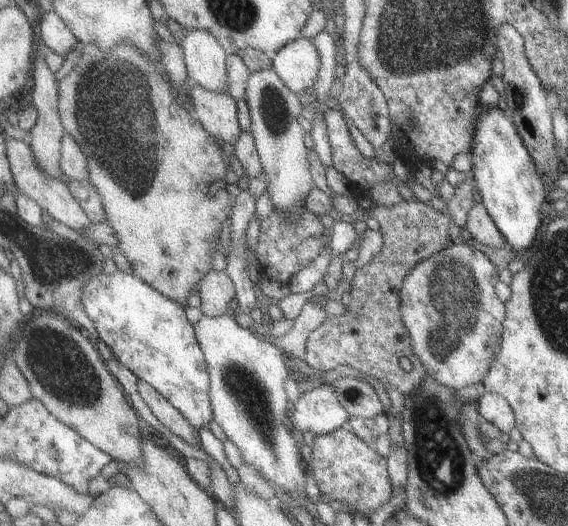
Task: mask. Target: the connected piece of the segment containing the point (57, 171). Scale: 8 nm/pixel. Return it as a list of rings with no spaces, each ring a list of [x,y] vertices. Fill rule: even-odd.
[[[45,56],[37,57],[37,64],[35,64],[35,76],[34,76],[34,90],[33,90],[33,103],[39,110],[39,120],[32,130],[32,136],[29,139],[33,150],[35,150],[35,158],[37,158],[37,164],[53,178],[59,178],[62,180],[64,170],[61,166],[63,156],[63,139],[66,135],[66,128],[60,112],[60,86],[59,80],[57,80],[57,74],[51,70],[51,66],[47,64],[47,58]]]

